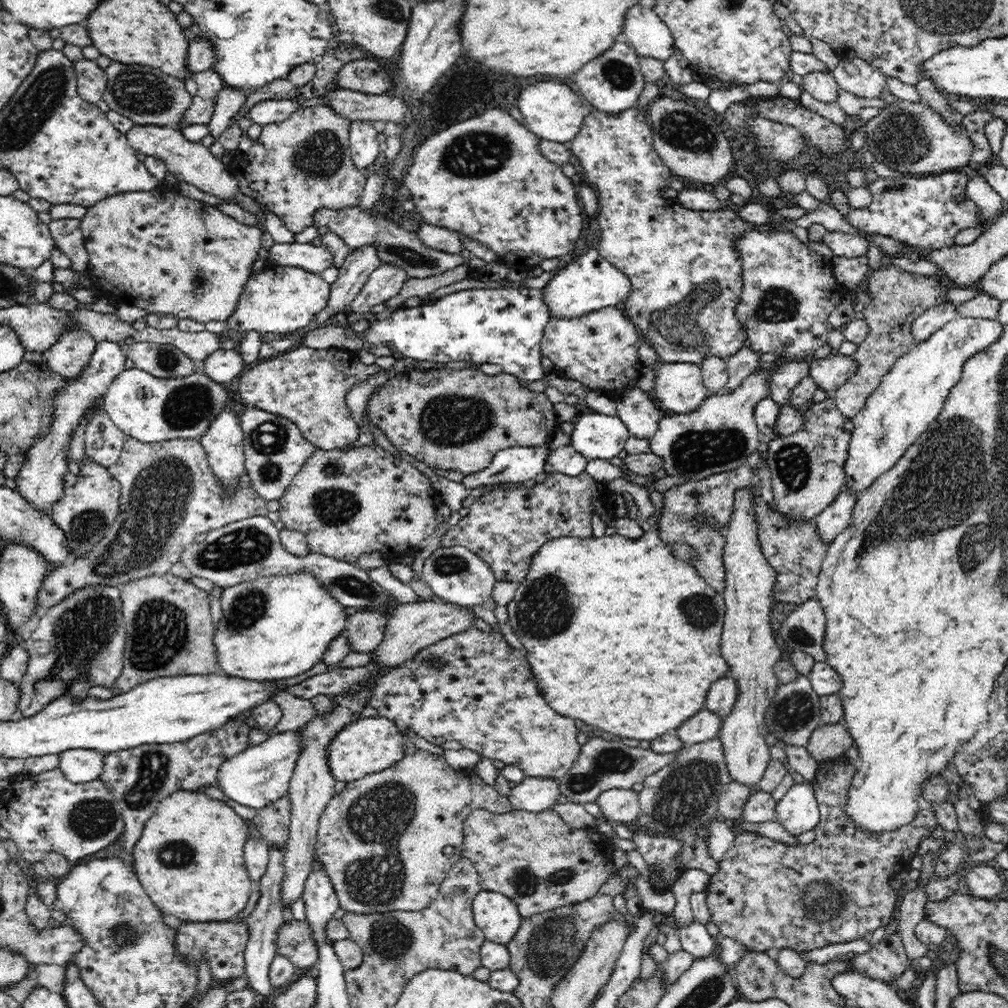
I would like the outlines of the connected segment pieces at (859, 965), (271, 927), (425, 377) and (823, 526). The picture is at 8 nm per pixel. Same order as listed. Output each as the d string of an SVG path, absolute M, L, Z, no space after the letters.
M900 933L885 934L869 952L857 954L852 960L855 970L888 984L900 978L911 964L900 937Z
M270 849L269 864L267 865L266 874L263 878L256 882L256 889L260 891L261 898L255 909L246 918L248 923L249 940L246 944L244 957L245 957L245 970L244 976L247 977L249 982L247 988L252 989L258 995L268 996L270 990L273 989L272 983L269 979L269 969L275 957L277 957L277 950L273 940L275 939L276 930L284 923L282 918L281 907L282 902L282 880L284 880L284 858L286 851L278 851L278 849Z
M474 367L464 370L410 369L404 371L404 376L400 378L392 376L392 380L387 380L374 393L376 396L368 406L368 414L376 428L384 430L386 438L396 448L425 462L430 468L458 470L465 476L488 468L496 453L505 447L549 443L562 423L553 408L554 403L544 393L534 393L523 388L513 375L502 373L490 377Z
M842 490L831 505L816 516L814 524L816 524L817 536L820 536L820 540L824 541L824 544L830 545L835 536L848 528L857 496L858 494Z

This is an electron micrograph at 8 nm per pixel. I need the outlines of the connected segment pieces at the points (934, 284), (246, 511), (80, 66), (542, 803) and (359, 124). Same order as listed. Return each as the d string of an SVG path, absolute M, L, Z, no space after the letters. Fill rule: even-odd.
M888 267L872 272L868 278L868 292L872 300L863 308L870 332L867 340L857 345L856 352L852 356L858 365L858 370L848 382L831 393L832 400L844 417L857 416L864 409L868 396L876 390L877 384L890 371L890 368L905 353L917 346L912 335L913 320L927 308L946 300L947 289L948 284L943 278L906 272L898 267Z
M128 436L120 458L107 470L121 487L116 520L85 556L76 557L44 576L33 599L32 613L42 613L80 589L96 585L120 587L131 580L166 574L180 559L181 550L198 534L218 530L238 519L256 515L266 517L269 512L267 501L250 489L246 473L234 498L221 500L213 470L205 462L201 439L177 438L146 443Z
M82 59L74 62L77 90L80 98L96 103L102 100L107 89L107 74L98 67L92 59Z
M525 777L507 797L514 809L542 812L557 803L560 793L556 779Z
M353 121L349 133L349 150L352 161L361 171L366 171L378 153L383 150L380 134L371 121Z

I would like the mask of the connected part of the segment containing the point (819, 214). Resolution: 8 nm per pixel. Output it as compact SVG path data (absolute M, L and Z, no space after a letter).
M820 201L816 210L794 220L797 226L808 228L814 223L823 225L827 231L836 231L840 233L849 233L852 235L865 235L864 232L852 226L845 217L824 201Z

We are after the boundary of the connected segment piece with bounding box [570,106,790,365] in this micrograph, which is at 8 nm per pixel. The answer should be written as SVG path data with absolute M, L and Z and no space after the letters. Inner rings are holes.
M635 106L632 109L624 110L624 112L618 114L618 116L607 116L607 114L597 112L596 108L590 109L584 119L578 136L575 136L572 140L570 150L578 157L582 168L584 168L584 172L586 172L586 178L590 180L590 184L594 184L594 189L597 191L600 212L598 212L596 222L598 222L599 232L602 232L602 240L600 240L598 252L602 258L608 259L608 262L612 262L616 267L619 267L631 281L630 296L626 298L626 301L622 303L621 307L626 317L635 324L639 334L645 337L645 341L656 349L658 357L666 363L689 362L693 365L700 365L700 362L705 358L718 357L727 359L739 353L740 349L746 347L748 340L746 326L743 326L742 323L739 322L738 317L736 317L736 308L739 302L742 301L743 292L743 262L739 255L738 243L736 242L738 242L744 234L751 232L752 229L762 228L762 226L767 226L767 228L771 228L771 230L775 230L775 232L790 232L786 228L780 229L780 223L778 222L784 218L776 215L774 211L769 211L771 222L773 222L772 225L752 224L751 222L742 220L737 215L737 212L732 209L724 208L719 211L697 211L682 206L678 200L664 200L664 198L660 196L660 192L668 188L670 176L673 175L673 172L658 156L653 146L651 125L642 124L642 112L640 112L640 108L637 109Z

